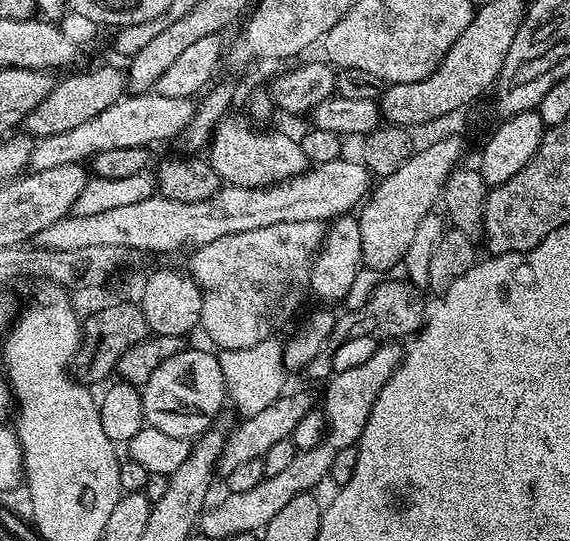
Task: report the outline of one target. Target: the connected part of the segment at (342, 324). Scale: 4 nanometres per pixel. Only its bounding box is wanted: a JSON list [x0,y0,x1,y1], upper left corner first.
[329,278,428,344]

